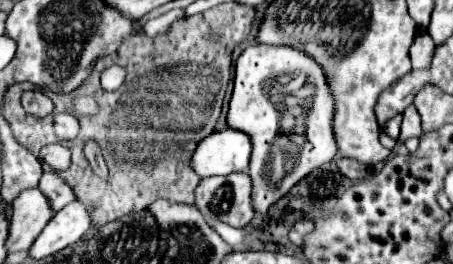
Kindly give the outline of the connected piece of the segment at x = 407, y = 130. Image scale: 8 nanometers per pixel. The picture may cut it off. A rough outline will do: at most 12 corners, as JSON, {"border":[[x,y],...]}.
{"border":[[414,105],[404,111],[398,145],[422,135],[420,115]]}

